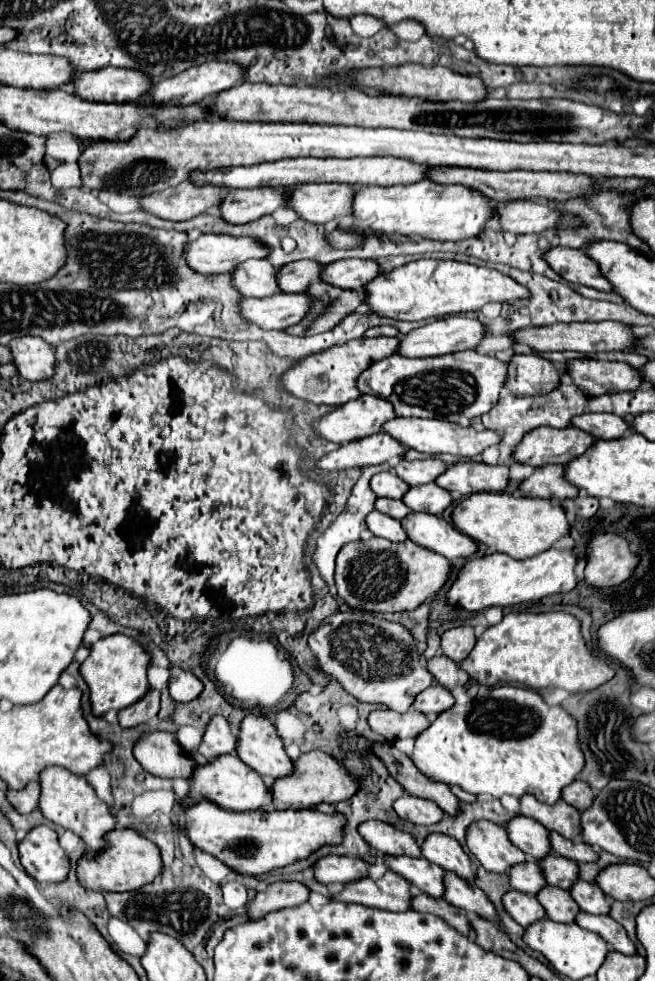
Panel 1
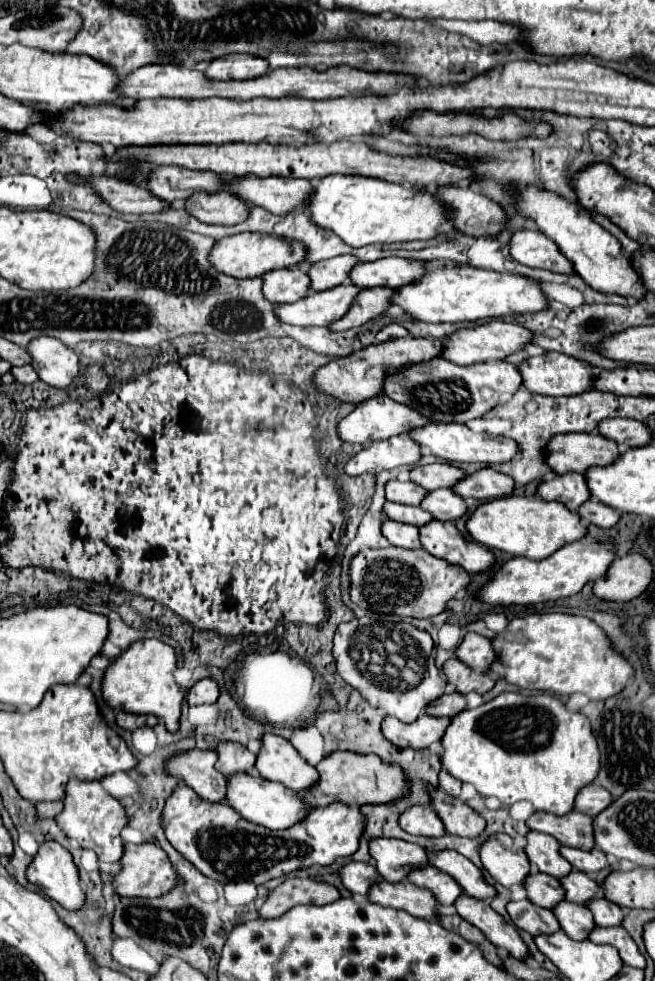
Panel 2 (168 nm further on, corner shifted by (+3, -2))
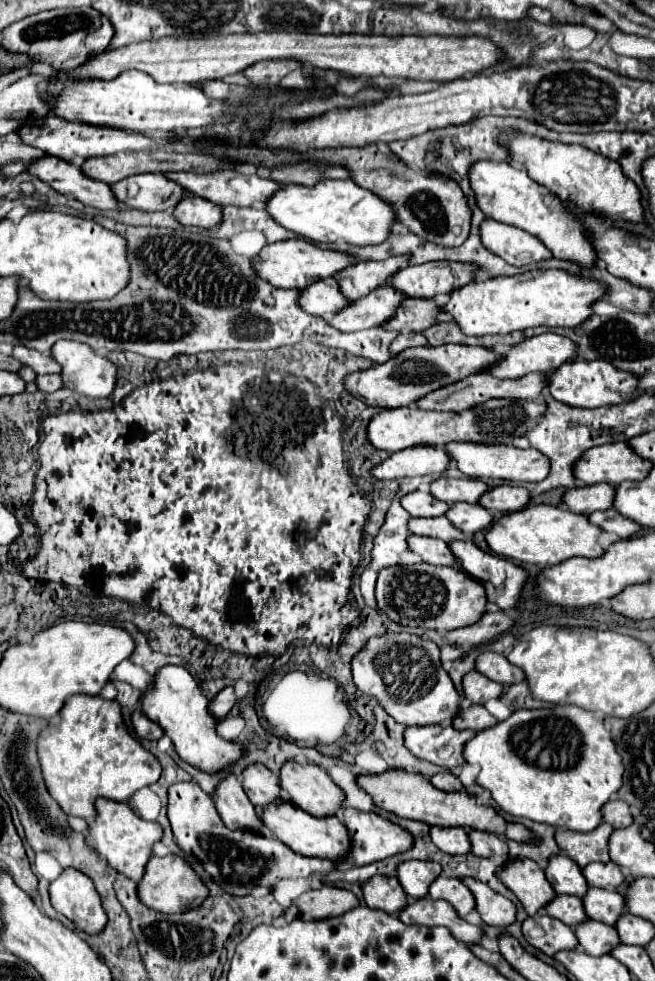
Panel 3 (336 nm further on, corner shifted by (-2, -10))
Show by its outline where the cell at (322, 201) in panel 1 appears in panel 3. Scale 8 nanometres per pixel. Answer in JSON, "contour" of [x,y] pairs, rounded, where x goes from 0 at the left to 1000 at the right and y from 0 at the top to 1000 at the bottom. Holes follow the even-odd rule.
{"contour":[[[377,169],[374,173],[368,171],[368,173],[344,173],[344,175],[325,175],[325,177],[261,175],[255,179],[261,183],[273,186],[292,198],[316,202],[316,204],[322,204],[325,208],[334,208],[334,210],[389,210],[389,208],[405,210],[408,202],[414,202],[414,198],[420,198],[420,194],[432,192],[432,188],[423,188],[423,186],[417,186],[411,181],[395,179],[386,169]]]}

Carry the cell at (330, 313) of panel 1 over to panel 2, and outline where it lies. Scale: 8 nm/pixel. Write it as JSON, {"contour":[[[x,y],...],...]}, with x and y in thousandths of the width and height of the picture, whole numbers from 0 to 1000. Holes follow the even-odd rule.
{"contour":[[[559,294],[553,300],[547,300],[547,308],[540,308],[540,312],[534,314],[534,320],[528,320],[528,324],[510,328],[510,336],[531,336],[531,334],[544,334],[553,332],[565,326],[571,326],[574,322],[589,320],[589,316],[598,312],[598,302],[605,300],[605,296],[598,294]]]}

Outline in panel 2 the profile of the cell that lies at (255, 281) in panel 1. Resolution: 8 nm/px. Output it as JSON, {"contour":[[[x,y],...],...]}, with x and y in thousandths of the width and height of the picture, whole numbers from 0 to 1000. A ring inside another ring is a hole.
{"contour":[[[458,273],[418,275],[415,279],[403,279],[400,285],[403,285],[400,298],[406,300],[412,308],[440,310],[440,308],[452,308],[476,300],[473,283]]]}

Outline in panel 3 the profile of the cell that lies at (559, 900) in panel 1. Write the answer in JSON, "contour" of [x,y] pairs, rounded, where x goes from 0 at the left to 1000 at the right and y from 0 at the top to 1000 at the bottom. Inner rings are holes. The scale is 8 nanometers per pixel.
{"contour":[[[896,938],[878,944],[878,954],[884,958],[884,966],[902,975],[930,972],[945,962],[945,952],[939,944],[927,944],[908,938]]]}

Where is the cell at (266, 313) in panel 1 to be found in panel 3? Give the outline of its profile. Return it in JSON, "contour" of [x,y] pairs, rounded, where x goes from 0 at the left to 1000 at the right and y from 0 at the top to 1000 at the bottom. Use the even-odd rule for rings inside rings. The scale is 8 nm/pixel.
{"contour":[[[585,290],[579,292],[579,296],[566,296],[560,304],[545,304],[533,312],[518,316],[518,320],[511,320],[499,330],[521,338],[573,334],[591,328],[591,324],[597,324],[612,306],[615,306],[612,298]]]}

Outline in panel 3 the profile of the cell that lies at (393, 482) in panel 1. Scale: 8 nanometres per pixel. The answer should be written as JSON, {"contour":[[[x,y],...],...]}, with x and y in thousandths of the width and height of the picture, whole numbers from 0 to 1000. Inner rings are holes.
{"contour":[[[634,499],[627,504],[618,504],[612,508],[612,516],[627,524],[627,526],[649,526],[649,528],[661,528],[661,526],[676,526],[682,522],[682,514],[661,508],[655,502],[646,499]]]}

